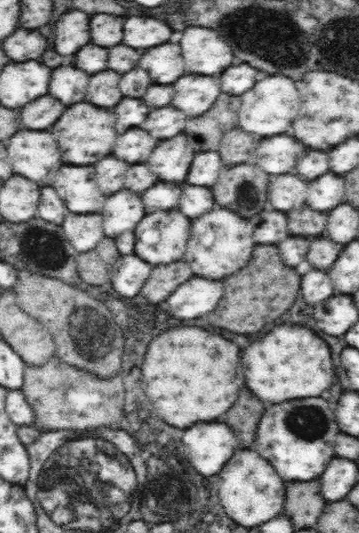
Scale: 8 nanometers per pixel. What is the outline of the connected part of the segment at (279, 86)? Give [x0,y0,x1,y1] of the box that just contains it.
[238,75,298,137]

